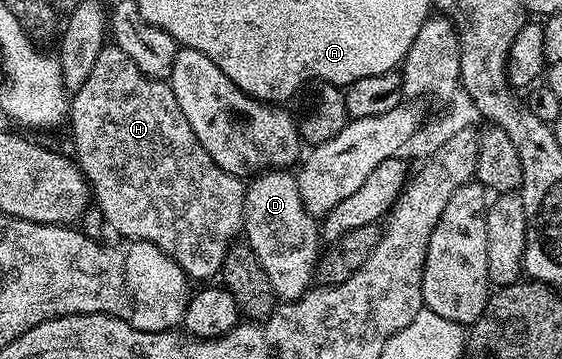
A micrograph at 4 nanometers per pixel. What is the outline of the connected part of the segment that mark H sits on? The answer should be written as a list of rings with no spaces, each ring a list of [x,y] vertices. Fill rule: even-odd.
[[[107,45],[102,48],[100,57],[96,57],[96,65],[92,65],[92,73],[88,73],[84,85],[80,85],[80,89],[73,92],[72,98],[69,100],[69,123],[70,135],[74,138],[73,158],[82,168],[82,173],[86,176],[92,190],[93,202],[96,207],[98,203],[103,217],[110,222],[111,229],[119,231],[126,241],[156,245],[169,259],[176,260],[191,280],[206,279],[209,275],[217,276],[222,270],[222,262],[228,249],[234,246],[244,231],[244,200],[247,184],[239,176],[220,169],[220,165],[216,165],[216,161],[212,161],[212,157],[208,157],[208,149],[204,149],[204,145],[200,145],[196,133],[192,133],[192,125],[188,125],[188,117],[184,117],[184,113],[176,101],[176,93],[172,93],[169,82],[153,79],[140,73],[140,69],[136,69],[136,65],[132,65],[128,53],[124,53],[119,47]]]

